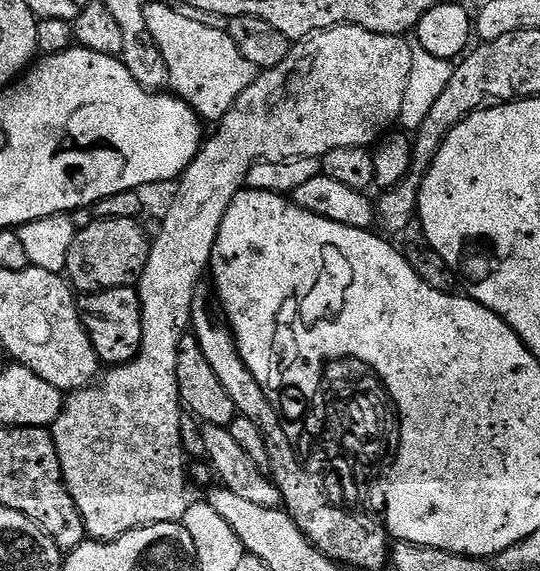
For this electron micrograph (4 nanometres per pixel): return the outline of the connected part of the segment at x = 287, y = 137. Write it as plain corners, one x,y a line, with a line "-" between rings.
335,26
331,30
321,30
318,34
313,34
309,38
296,41
291,47
289,56
277,64
277,68
264,70
256,77
245,92
229,108
229,112
223,117
223,121
218,123
215,135
208,137
204,141
203,147
199,150
199,155
189,164
189,168
184,172
181,181
178,183
179,191
175,194
175,199
171,202
171,207
167,210
163,222
158,223
157,233
154,235
149,252
149,260
145,264
145,272
139,277
137,289
139,299
143,305
143,343
139,349
139,354
131,362
124,366
112,366
90,386
84,390
76,390
66,395
61,416
49,429
57,456
61,460
61,472
65,484
69,488
69,496
73,496
73,504
77,504
77,512
81,512
81,520
87,529
88,539
101,542
112,542
114,538
121,537
125,532
136,530
142,526
152,526
158,522
177,522
182,520
189,505
187,498
187,486
189,487
188,467
183,464
183,418
184,411
181,409
179,400
179,389
177,388
177,348
181,344
184,334
188,333
191,325
191,307
196,305
197,298
195,293
199,290
199,281
205,278
211,264
211,253
213,244
217,240
217,232
221,228
221,220
225,220
225,212
229,204
239,195
239,191
244,189
247,181
247,173
255,167
255,163
262,160
264,162
294,162
304,160
303,158
322,159
323,155
333,152
333,148
349,148
350,146
370,147
372,143
383,137
398,123
399,114
402,112
402,104
406,88
410,80
410,68
413,65
411,55
412,43
406,37
397,34
378,34
369,32
364,26

